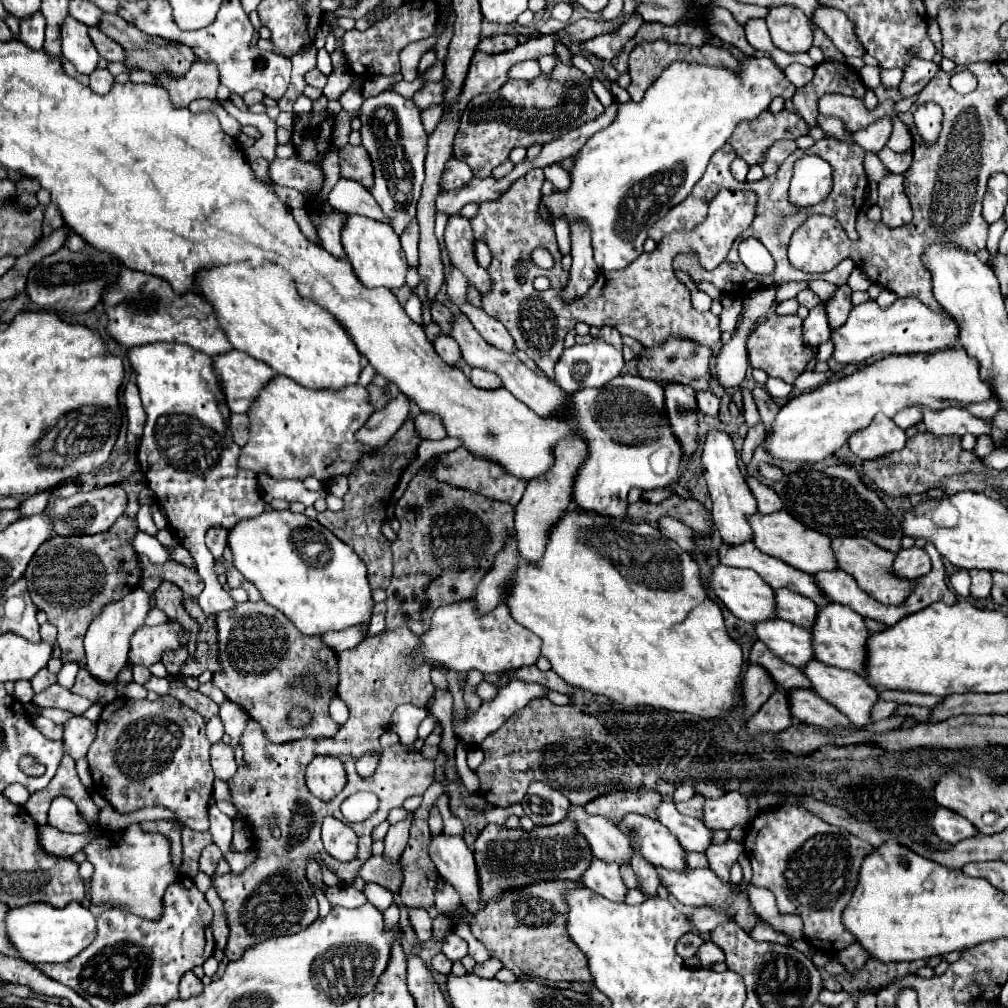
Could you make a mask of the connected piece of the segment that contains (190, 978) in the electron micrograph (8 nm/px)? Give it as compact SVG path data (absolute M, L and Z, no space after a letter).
M190 970L190 972L186 972L186 974L182 976L182 980L180 980L180 998L196 996L196 994L202 992L202 988L204 988L202 980L196 978L196 974Z

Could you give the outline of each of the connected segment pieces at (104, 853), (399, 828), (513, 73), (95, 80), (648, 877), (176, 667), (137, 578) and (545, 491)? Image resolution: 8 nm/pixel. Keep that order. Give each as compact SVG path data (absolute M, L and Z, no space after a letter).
M138 824L128 826L128 836L122 842L112 842L110 836L100 836L90 842L84 852L94 864L92 874L92 906L104 910L110 906L122 906L126 912L138 914L142 918L156 920L162 914L162 896L168 884L172 884L178 874L170 864L170 844L160 834L146 834Z
M410 818L404 820L404 822L398 822L394 826L390 826L386 838L384 838L384 858L390 860L390 862L398 862L404 848L406 848L406 842L408 842L408 830L410 830Z
M526 60L526 62L520 62L516 66L510 68L508 72L510 78L522 78L522 80L534 80L540 76L540 64L536 60Z
M96 68L90 74L90 88L94 88L94 92L98 92L98 94L106 94L112 88L112 84L114 84L114 76L108 70Z
M634 854L632 860L632 870L636 874L636 880L638 880L638 886L640 886L640 892L650 898L650 896L656 896L658 894L658 886L660 886L660 880L658 880L658 874L654 870L654 866L650 862L646 862L640 854Z
M186 648L178 650L178 652L166 652L162 656L162 664L166 666L168 674L180 674L180 668L184 666L184 660L188 660L188 652Z
M120 516L120 520L108 530L100 534L84 534L84 536L54 536L46 540L38 550L36 556L32 556L28 568L26 568L26 580L28 580L28 592L32 596L32 602L38 606L38 610L46 612L48 620L58 628L58 646L62 650L60 660L66 662L78 662L80 668L84 668L84 634L88 630L90 620L102 610L104 604L118 600L126 596L128 592L136 590L142 582L140 574L140 564L134 548L130 546L130 540L136 532L136 520L130 520L128 516Z
M580 438L560 440L560 444L556 444L556 448L554 448L556 464L548 472L548 476L542 476L542 478L528 482L528 488L516 506L516 522L514 522L514 536L516 536L518 550L520 550L524 560L536 562L542 558L542 552L544 552L544 546L548 540L548 530L552 528L552 524L556 520L560 520L564 510L570 508L572 482L574 482L576 470L580 468L580 462L584 460L584 454L586 454L584 446L586 446L584 440L580 440Z

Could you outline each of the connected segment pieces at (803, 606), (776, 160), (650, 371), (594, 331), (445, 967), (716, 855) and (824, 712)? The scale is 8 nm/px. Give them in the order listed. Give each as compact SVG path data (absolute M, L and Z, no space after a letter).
M778 588L774 590L774 600L776 600L776 616L802 626L802 628L812 628L818 606L808 600L806 596L800 596L798 592Z
M778 140L776 144L772 144L772 148L768 148L768 152L762 158L760 168L764 170L764 176L770 176L778 170L778 166L786 160L788 154L792 154L796 150L796 144L792 140Z
M672 338L660 348L644 348L644 352L638 356L638 370L642 378L650 378L656 382L680 382L688 384L694 390L706 390L710 386L710 358L712 350L706 346L700 346L692 340L680 340Z
M604 326L604 328L590 328L590 334L592 334L592 338L598 338L598 340L604 340L604 342L608 342L608 344L612 344L614 348L622 348L624 344L622 344L622 336L618 334L618 330L614 330L614 328L610 328L610 326Z
M440 952L440 954L436 954L436 956L432 958L432 968L434 968L436 972L440 972L440 974L448 974L450 968L452 968L452 962Z
M724 842L724 844L712 844L706 852L708 868L716 872L716 876L724 882L730 882L730 866L738 860L738 854L742 852L742 844L738 842Z
M792 688L786 690L786 694L792 716L804 724L820 726L820 728L850 724L850 720L838 708L826 704L820 696L816 696L808 688Z

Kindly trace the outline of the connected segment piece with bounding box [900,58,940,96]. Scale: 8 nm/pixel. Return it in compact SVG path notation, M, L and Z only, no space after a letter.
M914 60L908 64L908 68L904 70L904 78L900 84L900 92L904 96L912 96L916 92L920 92L926 82L940 70L940 64L936 62L926 62L926 60Z

